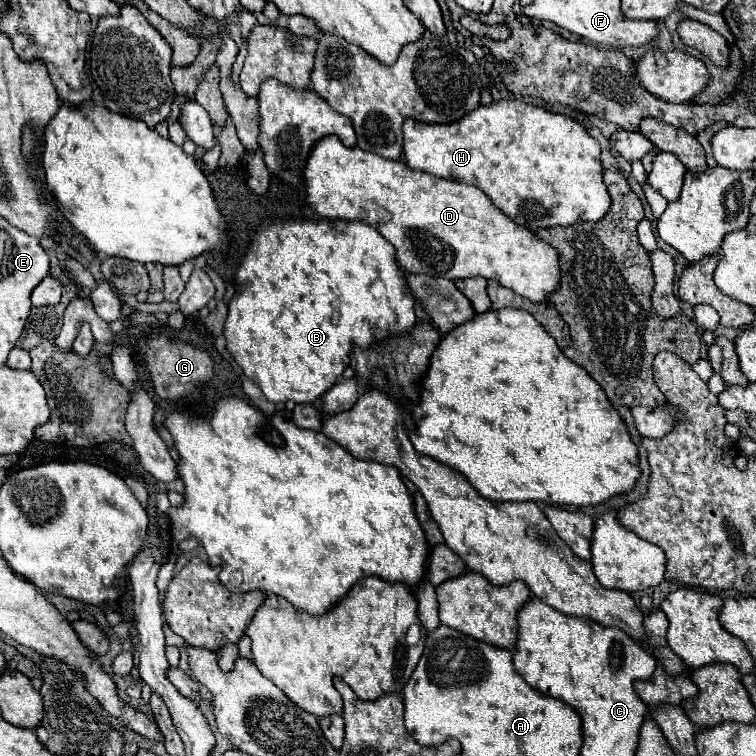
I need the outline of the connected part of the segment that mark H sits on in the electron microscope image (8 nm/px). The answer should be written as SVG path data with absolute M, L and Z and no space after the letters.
M500 100L490 106L480 104L474 112L452 124L426 124L406 118L402 132L402 158L408 168L478 186L490 196L498 210L528 230L570 226L580 220L596 222L604 218L610 208L610 196L602 182L600 144L586 132L582 124L564 114L554 114L522 100Z

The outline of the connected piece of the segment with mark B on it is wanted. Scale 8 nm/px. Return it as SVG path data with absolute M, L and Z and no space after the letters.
M308 218L266 220L254 230L252 242L248 244L248 250L240 262L240 268L236 270L236 292L234 292L232 300L228 302L228 318L224 324L226 348L232 354L232 358L240 364L244 374L260 386L260 390L264 392L264 396L270 402L278 404L278 402L294 400L298 404L308 404L308 402L316 402L342 376L342 372L350 364L350 348L352 348L350 342L356 342L358 346L366 348L374 342L374 338L380 340L380 338L390 336L392 332L410 330L416 322L414 302L416 300L414 300L414 296L410 296L410 288L406 288L406 276L396 262L394 248L390 248L390 244L386 244L386 240L382 240L382 236L378 236L378 232L374 232L374 228L354 222L354 220L352 222L350 220L326 220L326 218L320 218L320 220L308 220Z

